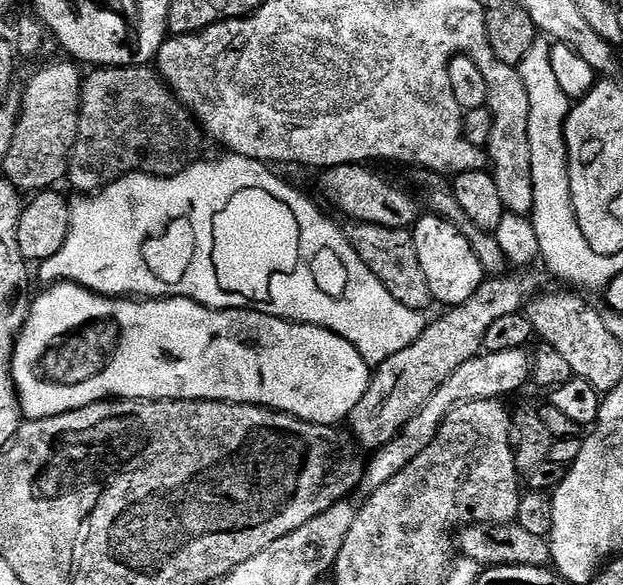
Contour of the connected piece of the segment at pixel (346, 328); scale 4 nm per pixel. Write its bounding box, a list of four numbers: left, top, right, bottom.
[38,152,428,368]

